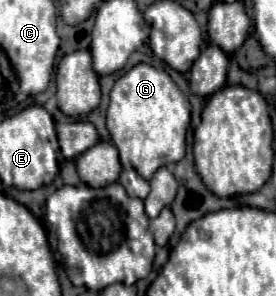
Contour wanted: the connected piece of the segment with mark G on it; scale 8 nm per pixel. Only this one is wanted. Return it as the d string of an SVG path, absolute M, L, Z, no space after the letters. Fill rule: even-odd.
M140 63L114 83L106 111L106 125L120 151L120 161L124 163L126 157L144 179L150 179L158 167L178 163L184 157L190 103L164 69Z

